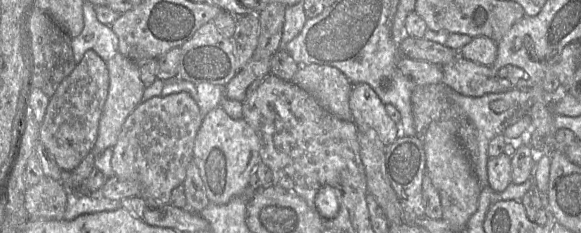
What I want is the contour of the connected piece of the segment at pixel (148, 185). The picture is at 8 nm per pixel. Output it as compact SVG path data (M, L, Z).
M185 91L143 100L125 121L113 147L111 166L114 176L134 182L140 189L140 196L150 206L171 205L172 191L183 184L187 167L193 160L195 139L203 118L197 102Z

